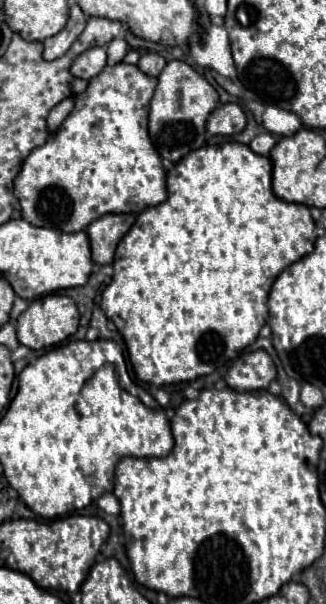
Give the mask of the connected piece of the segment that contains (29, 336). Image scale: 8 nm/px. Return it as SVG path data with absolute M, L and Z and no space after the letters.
M46 295L28 305L18 317L18 341L30 349L58 345L78 329L78 307L66 295Z

